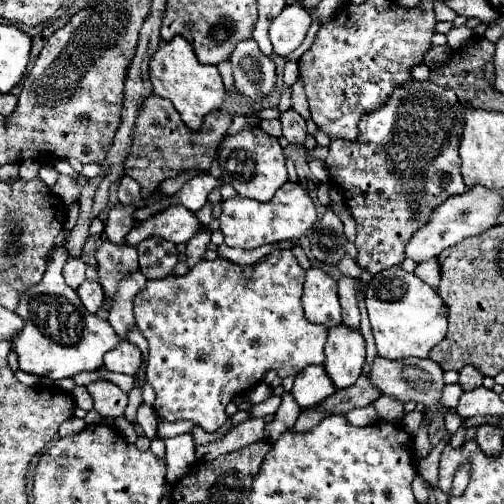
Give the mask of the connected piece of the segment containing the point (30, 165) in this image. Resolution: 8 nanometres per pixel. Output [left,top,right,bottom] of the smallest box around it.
[19,160,41,180]

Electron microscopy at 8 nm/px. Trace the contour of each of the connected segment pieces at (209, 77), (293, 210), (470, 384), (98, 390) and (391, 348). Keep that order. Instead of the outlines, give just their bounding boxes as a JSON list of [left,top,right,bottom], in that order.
[[149,36,225,130],[219,182,317,248],[459,366,483,390],[87,380,127,418],[365,268,449,358]]

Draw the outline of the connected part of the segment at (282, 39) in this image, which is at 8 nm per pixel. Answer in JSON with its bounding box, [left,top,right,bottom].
[269,4,311,56]

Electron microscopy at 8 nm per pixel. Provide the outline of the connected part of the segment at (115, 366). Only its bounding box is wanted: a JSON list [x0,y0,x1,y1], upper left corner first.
[105,340,141,376]

